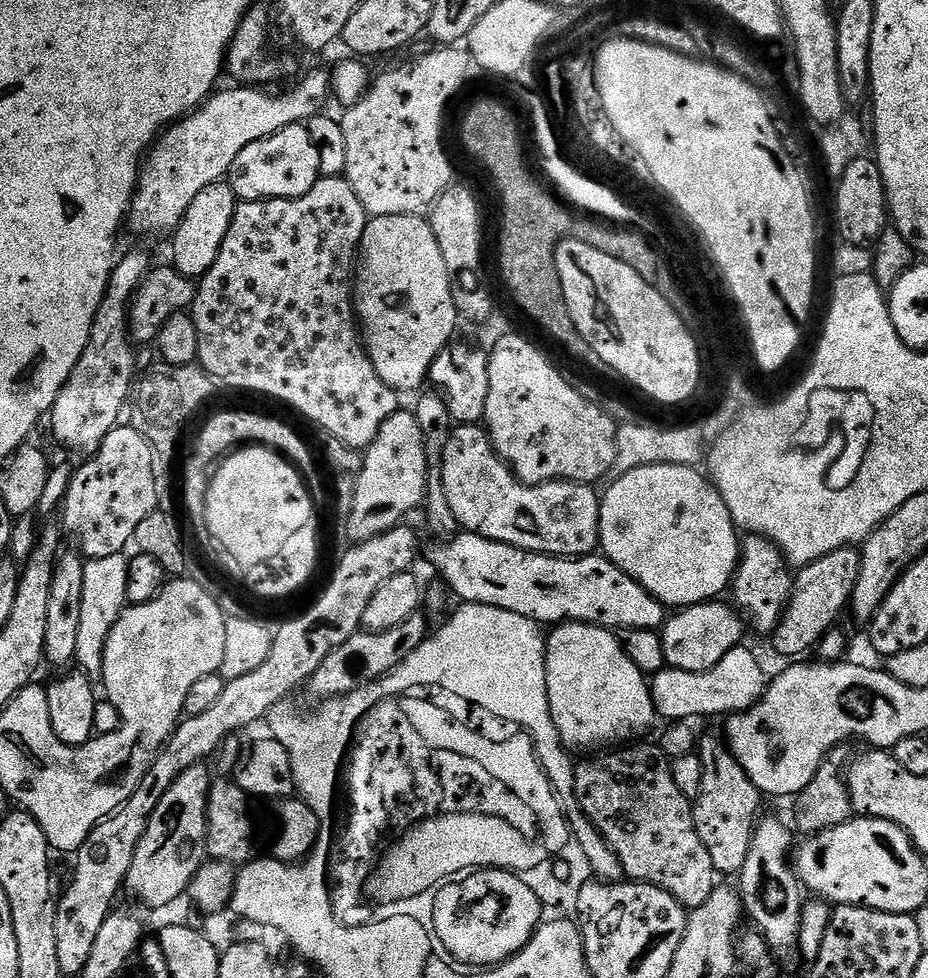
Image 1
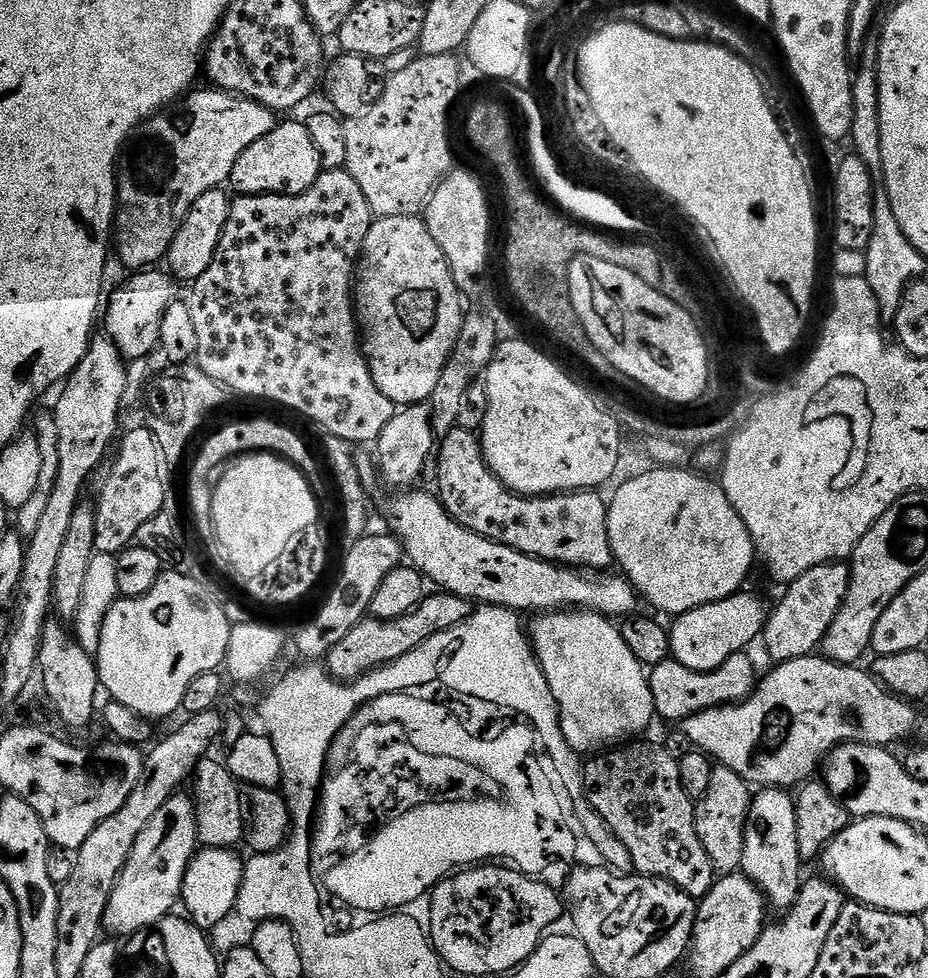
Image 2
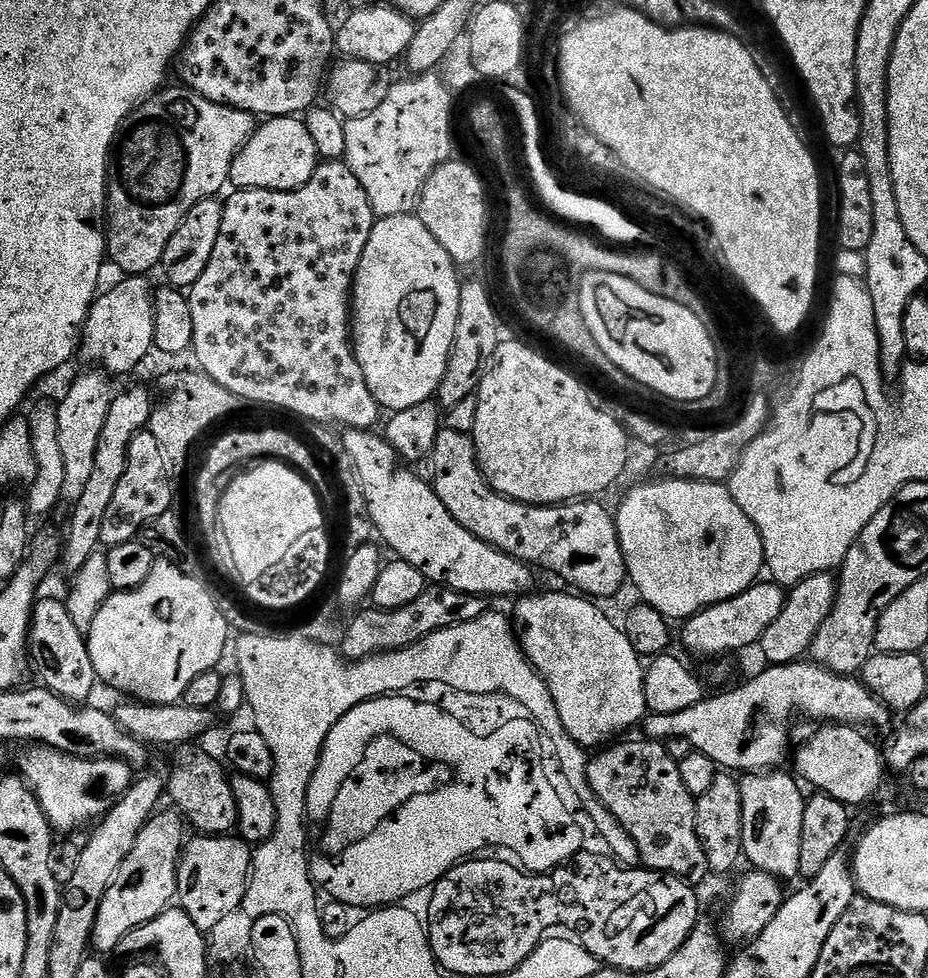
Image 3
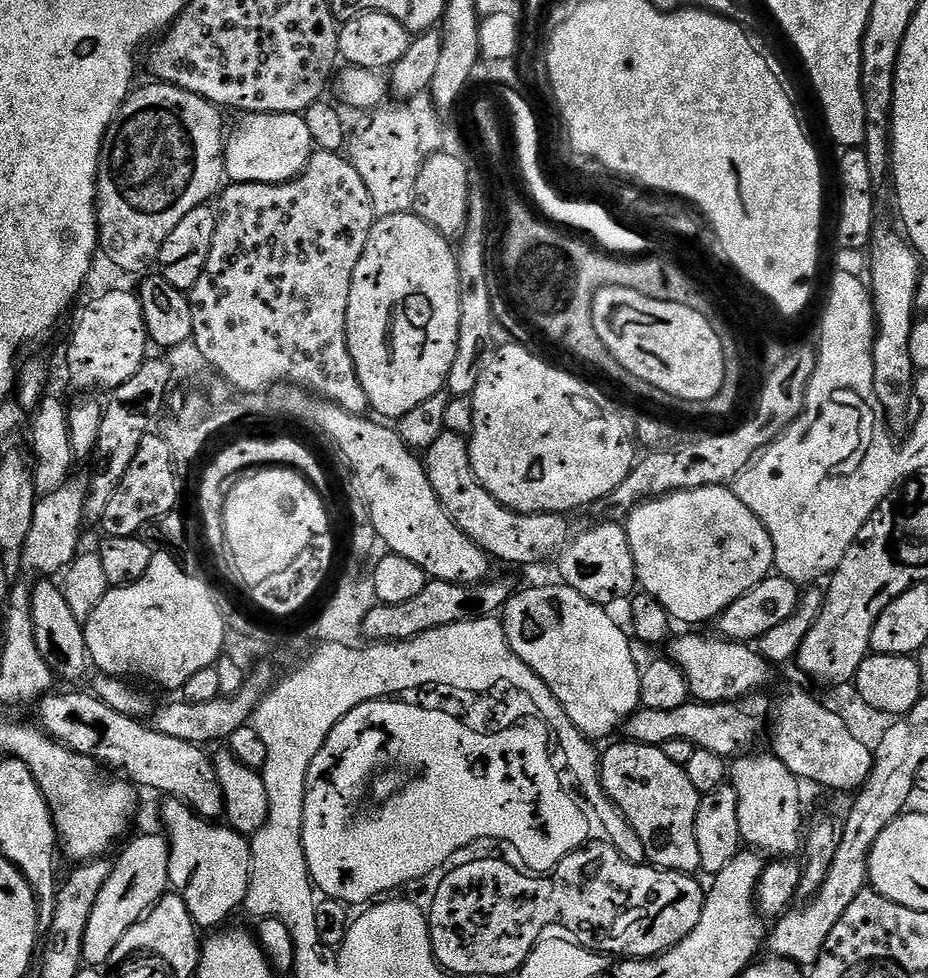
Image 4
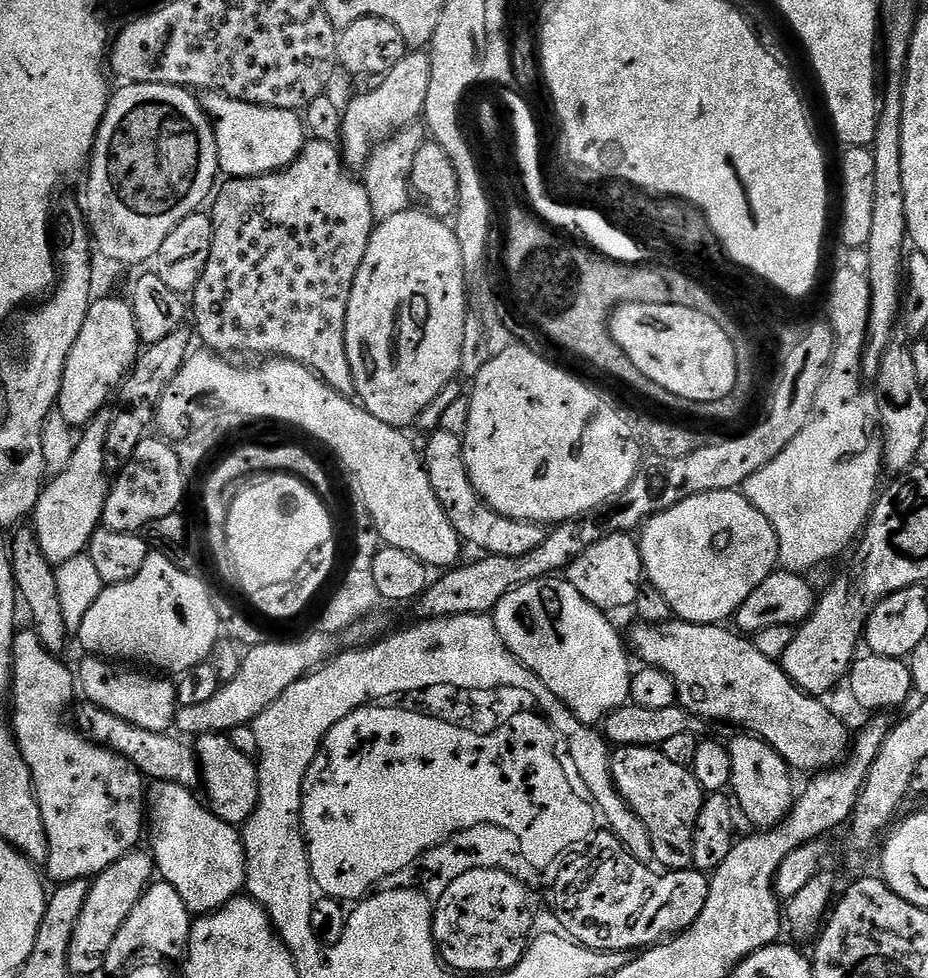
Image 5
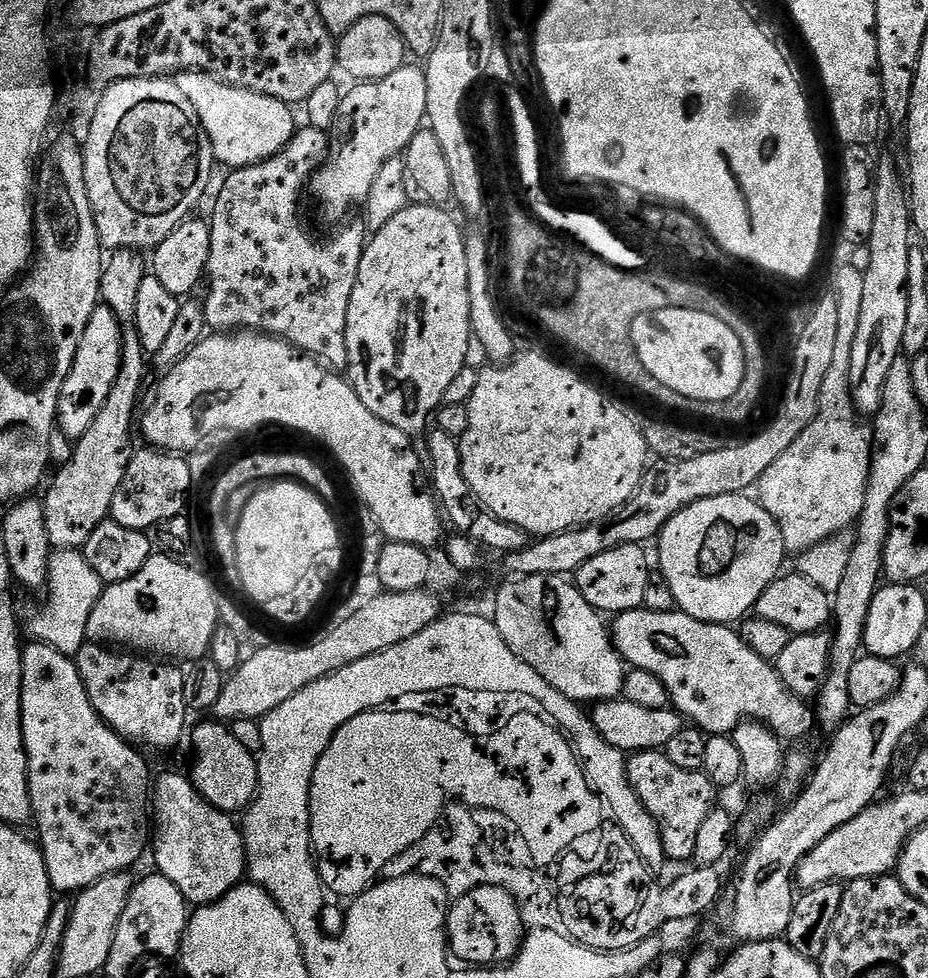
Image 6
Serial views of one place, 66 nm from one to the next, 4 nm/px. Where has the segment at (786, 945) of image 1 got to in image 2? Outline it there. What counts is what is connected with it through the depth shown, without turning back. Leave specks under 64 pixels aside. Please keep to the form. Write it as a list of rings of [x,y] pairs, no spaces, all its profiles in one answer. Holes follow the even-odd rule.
[[[761,787],[753,795],[746,822],[746,842],[742,850],[741,869],[760,887],[765,901],[779,910],[787,910],[798,898],[802,861],[798,854],[796,802],[791,791]]]

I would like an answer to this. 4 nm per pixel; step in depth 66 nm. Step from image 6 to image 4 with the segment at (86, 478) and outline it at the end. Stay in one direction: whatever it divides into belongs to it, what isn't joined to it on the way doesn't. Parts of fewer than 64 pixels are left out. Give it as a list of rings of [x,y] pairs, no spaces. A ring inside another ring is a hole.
[[[69,478],[64,485],[53,493],[41,495],[34,510],[34,523],[24,543],[24,549],[18,553],[20,564],[28,572],[36,574],[63,573],[76,559],[80,548],[80,531],[86,527],[84,507],[88,497],[88,486],[83,479]]]

